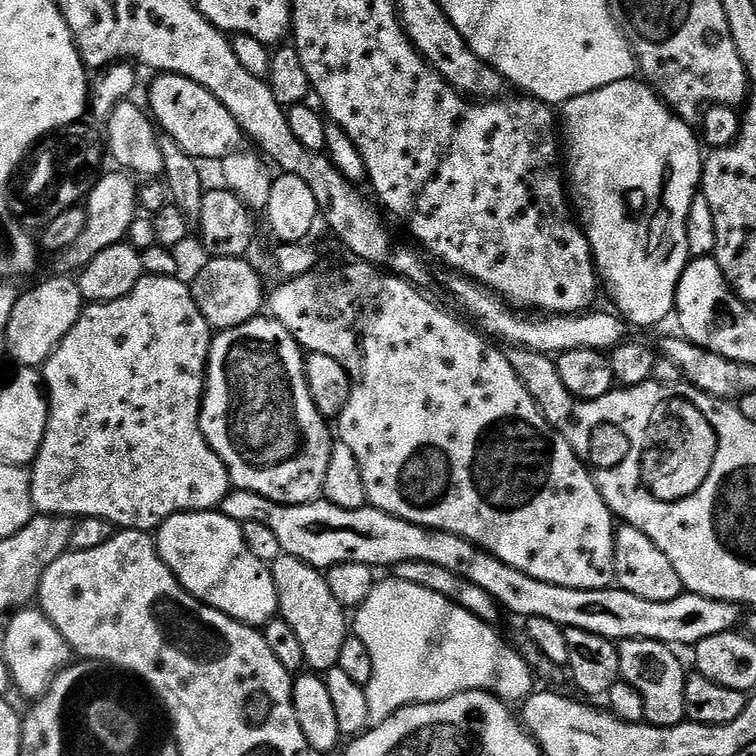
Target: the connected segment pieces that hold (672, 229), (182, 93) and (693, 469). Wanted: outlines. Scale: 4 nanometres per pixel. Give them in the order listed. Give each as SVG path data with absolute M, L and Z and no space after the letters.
M633 78L614 82L610 86L602 86L602 90L594 90L590 94L582 94L573 100L567 100L562 105L562 140L566 145L566 184L570 189L570 200L574 205L578 223L584 229L584 236L592 248L592 263L596 265L602 288L608 291L610 299L616 303L615 311L629 325L637 324L640 328L652 328L660 324L669 315L673 315L676 306L676 291L678 282L682 278L684 268L690 259L688 254L688 239L686 238L686 222L690 214L692 200L698 194L700 188L700 174L704 171L702 152L700 156L701 141L692 133L693 125L689 121L681 120L659 96L655 88L647 83Z
M173 72L157 75L155 79L148 88L147 107L159 131L173 139L186 155L200 162L222 162L241 151L240 143L246 140L244 132L238 122L234 122L234 114L230 114L230 110L226 110L226 106L222 106L222 102L218 102L210 90L185 76L175 76Z
M684 392L672 394L652 410L652 416L644 428L648 434L632 436L638 446L626 446L624 450L638 450L638 478L644 478L656 486L660 498L674 498L674 494L687 494L702 486L706 467L706 449L718 446L720 434L716 438L716 424L700 410L694 398L684 396Z

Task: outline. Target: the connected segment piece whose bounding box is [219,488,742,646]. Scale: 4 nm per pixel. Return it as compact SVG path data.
M236 488L229 491L219 511L241 526L246 522L262 522L262 526L270 526L270 531L278 537L281 553L298 558L311 568L327 570L346 562L362 562L374 570L381 570L391 569L402 562L434 562L437 566L446 566L446 570L454 570L454 574L462 574L462 578L474 582L474 586L482 586L482 590L486 590L505 613L513 612L523 618L546 618L560 628L586 630L613 642L653 640L669 646L694 646L706 638L714 638L714 634L733 631L739 625L736 623L742 613L739 604L693 592L684 592L670 602L650 602L619 586L578 590L538 582L538 578L530 578L530 574L506 566L506 562L466 538L411 524L371 506L342 510L342 506L334 506L323 498L313 500L311 504L279 504L270 498L262 498L262 494Z

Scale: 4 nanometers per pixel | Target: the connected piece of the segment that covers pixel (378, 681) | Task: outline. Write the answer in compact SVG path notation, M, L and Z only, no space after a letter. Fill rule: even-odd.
M395 578L381 579L374 586L374 590L370 590L370 598L366 598L362 607L355 609L354 612L354 634L358 638L362 638L362 642L366 642L366 650L370 650L370 658L374 661L374 674L364 689L366 702L370 702L371 723L377 725L386 722L386 718L390 718L398 710L409 708L412 704L442 702L446 698L454 698L454 694L462 694L463 692L491 692L493 696L505 702L527 700L534 691L534 685L532 685L532 682L534 683L534 672L520 656L519 651L513 645L511 648L496 631L497 629L493 625L482 622L474 614L470 614L454 602L442 598L442 594L434 594L434 590L422 590L422 586L414 586L410 582L402 582Z

